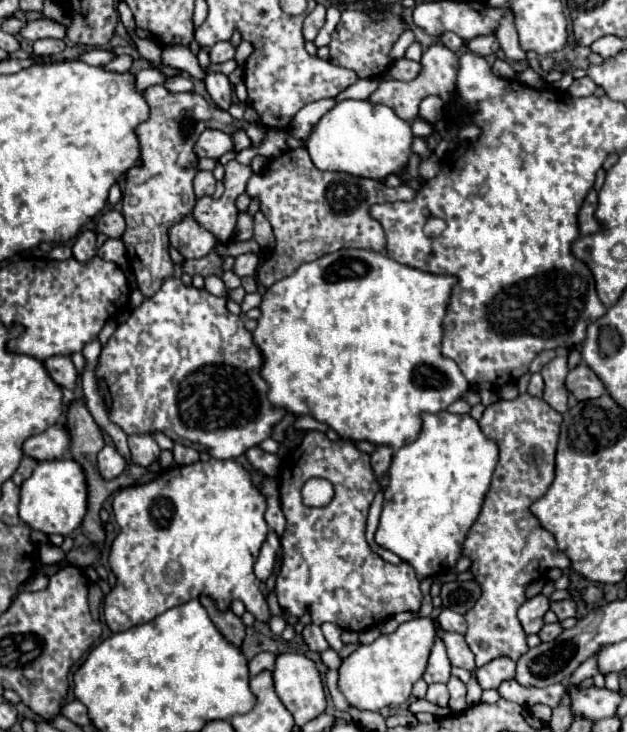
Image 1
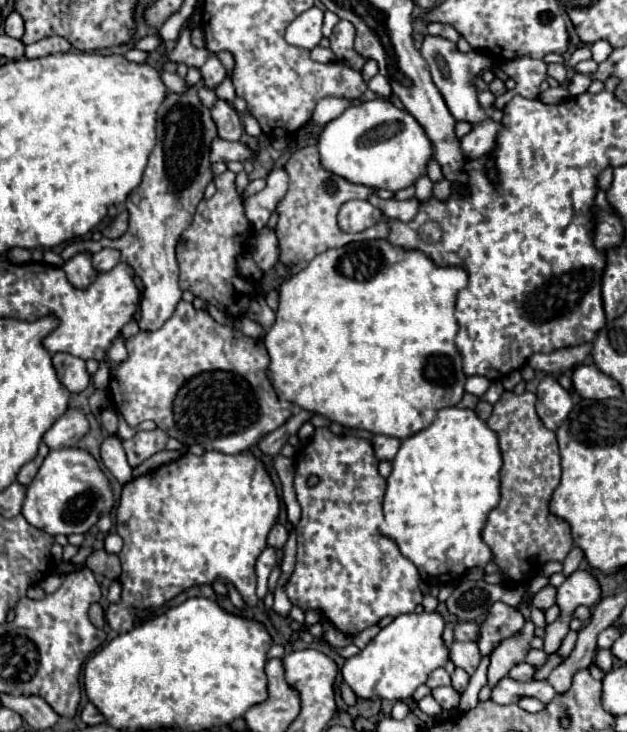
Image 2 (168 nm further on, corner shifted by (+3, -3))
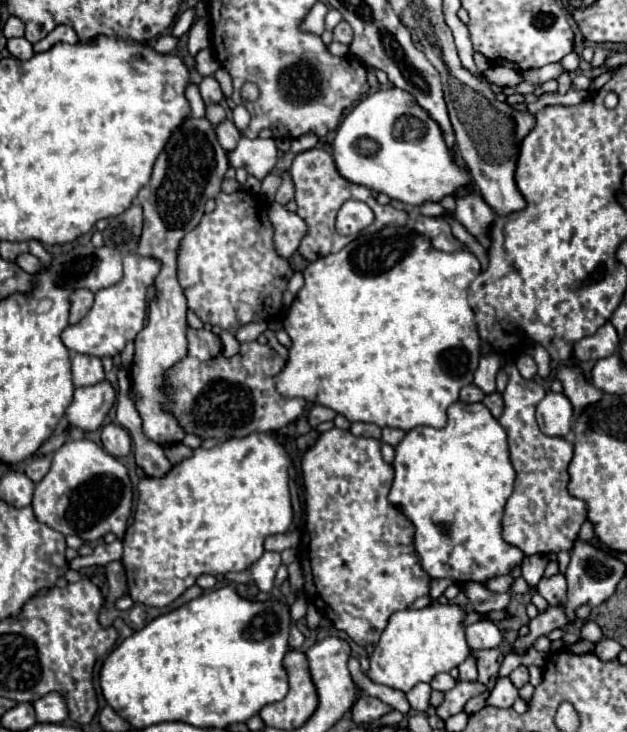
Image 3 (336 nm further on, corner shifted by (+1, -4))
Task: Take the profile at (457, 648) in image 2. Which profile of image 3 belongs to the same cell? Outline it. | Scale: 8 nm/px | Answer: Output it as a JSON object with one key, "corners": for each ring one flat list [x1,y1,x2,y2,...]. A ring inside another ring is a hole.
{"corners":[[494,648,494,650,478,650,478,652,470,652,470,656,476,660,476,666,478,666,478,682,486,684,490,676,494,676,500,668,500,662,504,658,502,650]]}

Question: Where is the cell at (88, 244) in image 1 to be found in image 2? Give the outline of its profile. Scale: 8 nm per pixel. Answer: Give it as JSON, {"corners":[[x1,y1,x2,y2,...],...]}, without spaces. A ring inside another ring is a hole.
{"corners":[[80,253,76,257,72,257,70,261,64,263,62,267,66,271,68,281,76,287,76,289,86,289,94,279,96,279,96,271,92,269,90,263,90,253]]}

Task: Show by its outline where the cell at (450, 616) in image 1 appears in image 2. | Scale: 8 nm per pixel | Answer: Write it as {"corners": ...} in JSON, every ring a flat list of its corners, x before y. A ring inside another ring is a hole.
{"corners":[[458,623,454,629,456,641,478,641,480,623]]}

